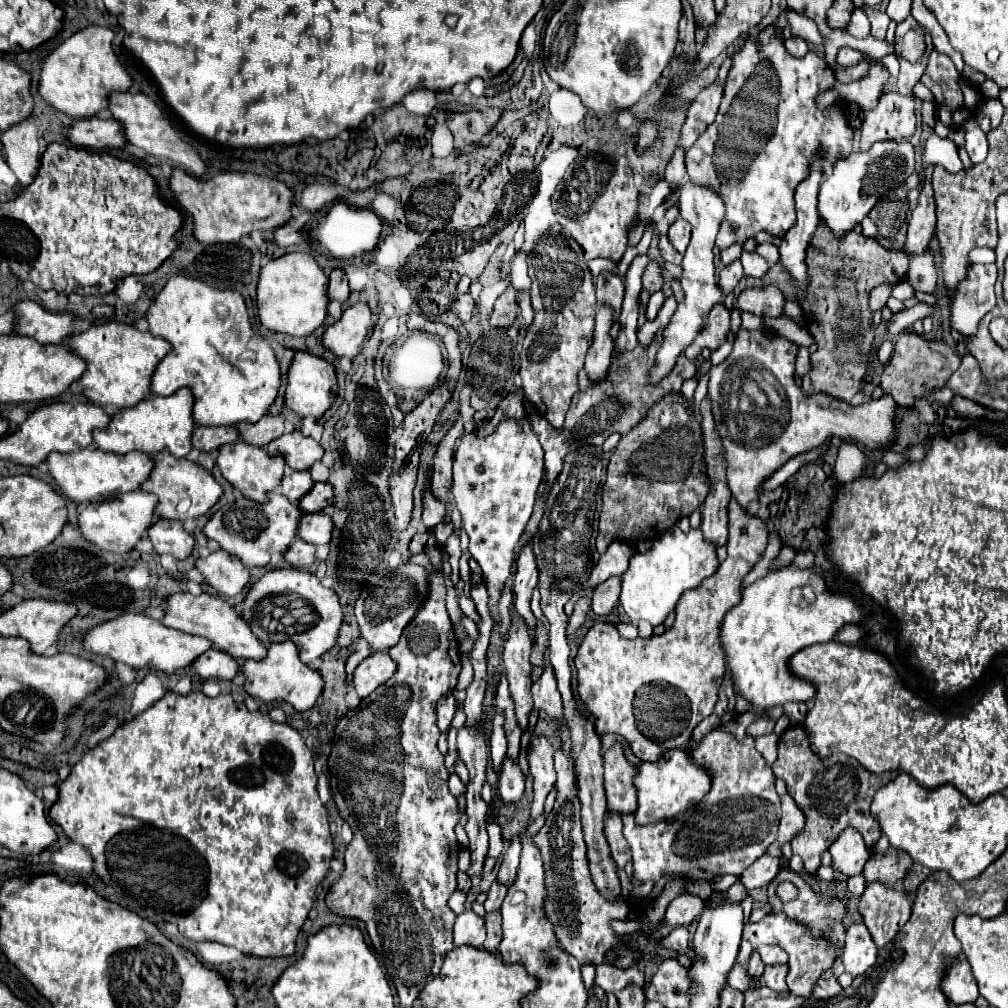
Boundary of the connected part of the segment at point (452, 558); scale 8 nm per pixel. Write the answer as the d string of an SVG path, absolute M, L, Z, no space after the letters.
M452 533L448 539L446 539L446 543L444 543L444 551L448 553L448 561L450 561L450 565L452 565L452 575L450 575L450 579L452 579L452 583L454 583L454 587L456 587L456 583L460 581L460 573L458 573L458 559L460 559L460 537L456 535L456 533Z

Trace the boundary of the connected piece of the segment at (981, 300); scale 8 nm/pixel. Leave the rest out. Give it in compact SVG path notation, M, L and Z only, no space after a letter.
M972 265L964 283L960 283L950 299L952 327L964 339L976 335L980 319L996 307L994 283L996 265Z

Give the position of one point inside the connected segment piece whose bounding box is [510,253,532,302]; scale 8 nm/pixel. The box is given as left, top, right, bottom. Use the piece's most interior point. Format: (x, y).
(520, 281)

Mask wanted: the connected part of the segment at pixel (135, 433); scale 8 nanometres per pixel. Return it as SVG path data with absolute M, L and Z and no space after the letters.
M180 389L168 397L150 395L136 407L118 411L112 417L108 429L96 431L94 443L98 445L98 449L112 451L112 453L144 451L148 455L156 455L168 449L174 457L186 457L192 449L192 431L196 425L192 417L192 405L194 405L194 395L188 389Z

